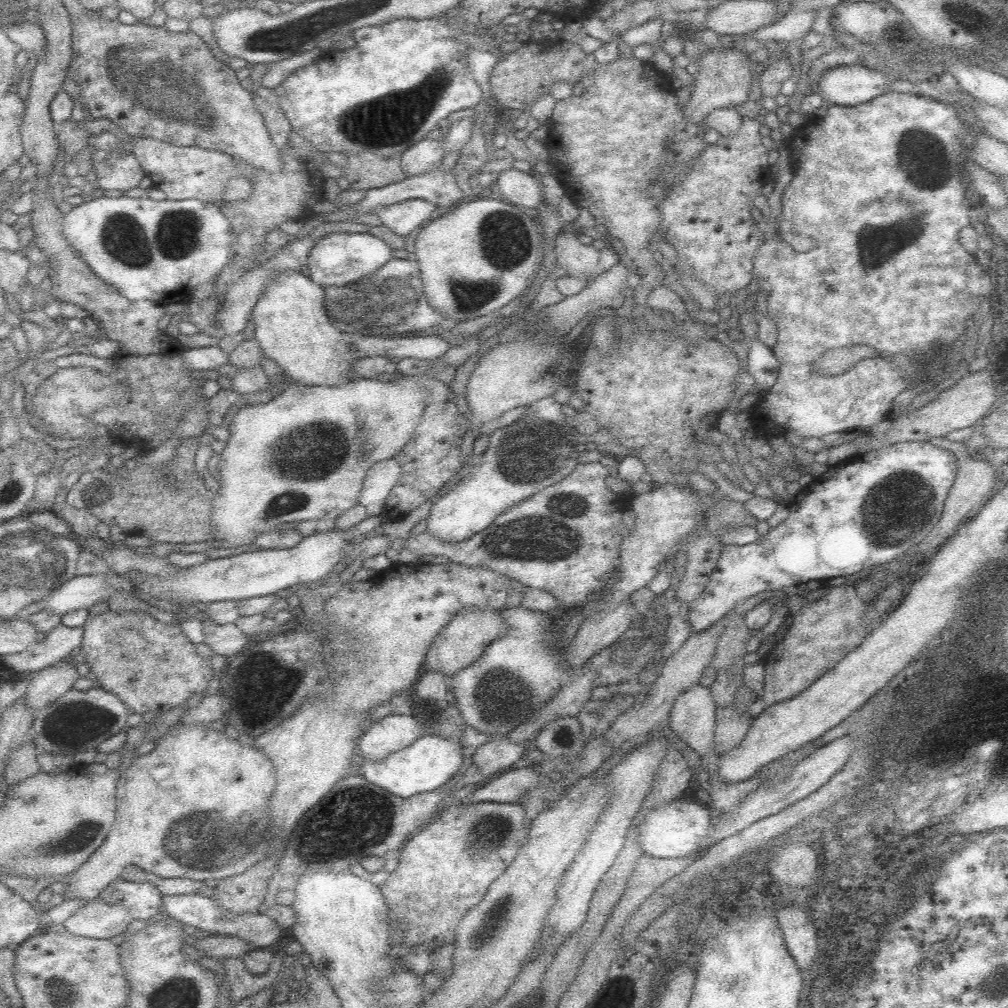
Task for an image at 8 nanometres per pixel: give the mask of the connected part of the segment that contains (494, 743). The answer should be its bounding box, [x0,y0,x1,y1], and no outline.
[474,738,524,776]

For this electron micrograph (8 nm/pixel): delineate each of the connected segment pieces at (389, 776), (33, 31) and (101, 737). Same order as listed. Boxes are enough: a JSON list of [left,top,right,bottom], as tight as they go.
[[360,736,462,798],[6,21,46,60],[31,687,128,756]]

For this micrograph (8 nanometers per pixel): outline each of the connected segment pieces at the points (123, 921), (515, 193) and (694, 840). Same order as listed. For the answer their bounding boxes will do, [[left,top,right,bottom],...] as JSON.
[[63,899,132,939],[497,166,543,209],[640,797,715,858]]

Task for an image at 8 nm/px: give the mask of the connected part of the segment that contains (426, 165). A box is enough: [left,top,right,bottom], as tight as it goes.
[400,138,446,178]

